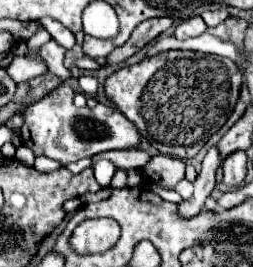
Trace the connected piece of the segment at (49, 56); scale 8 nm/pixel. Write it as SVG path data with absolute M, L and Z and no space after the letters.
M50 40L46 42L42 48L40 48L40 56L44 58L44 62L48 64L48 70L52 70L52 74L56 74L58 78L66 80L70 78L70 72L64 68L64 54L66 50L56 42L56 40Z

